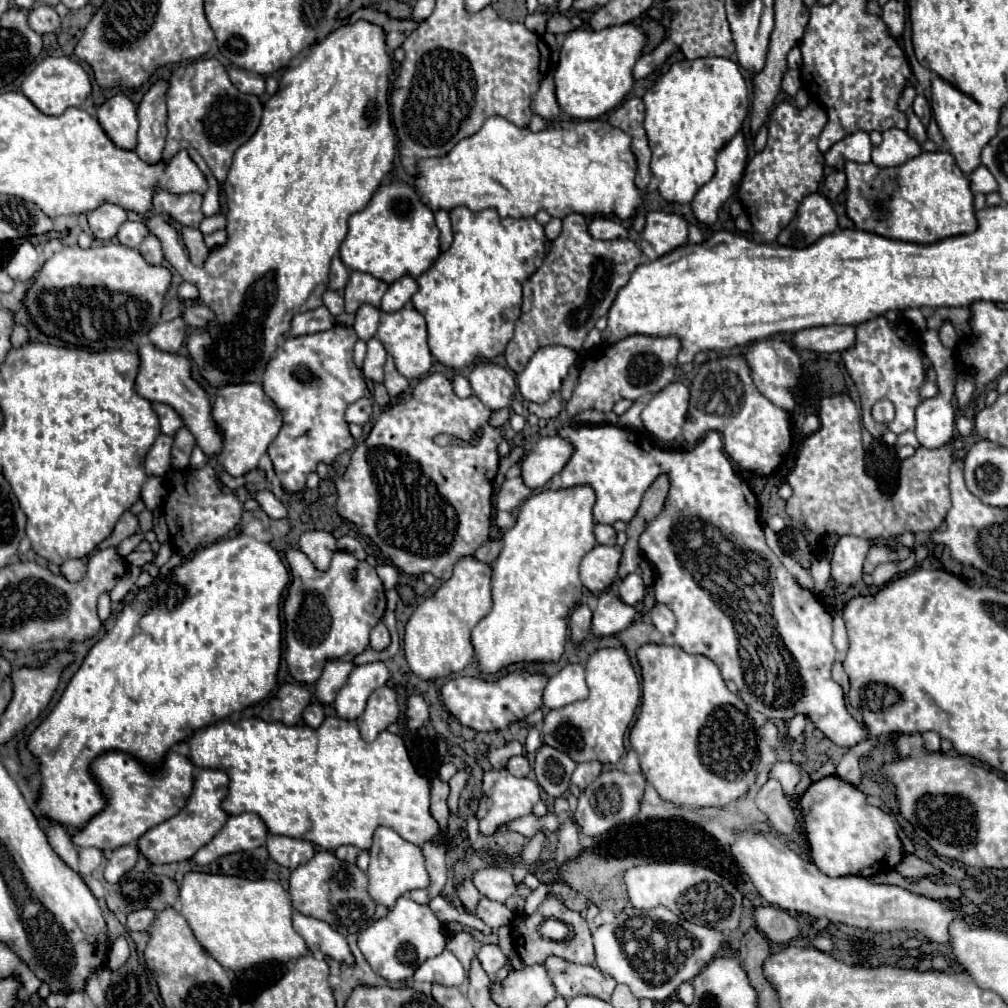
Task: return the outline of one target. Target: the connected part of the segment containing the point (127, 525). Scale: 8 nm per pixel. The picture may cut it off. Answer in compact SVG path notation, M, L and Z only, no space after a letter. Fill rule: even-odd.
M124 512L124 514L120 516L120 520L116 522L114 532L112 532L104 542L100 542L100 546L98 546L98 548L118 546L124 538L132 536L136 530L138 530L138 520L136 520L136 516L134 516L134 514L130 514L130 512Z

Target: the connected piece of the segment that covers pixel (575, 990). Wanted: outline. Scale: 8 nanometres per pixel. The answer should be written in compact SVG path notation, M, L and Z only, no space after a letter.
M546 958L542 964L556 986L556 992L564 998L574 998L580 994L596 996L600 1000L610 1000L616 982L606 978L596 966L584 966L574 962L564 962L564 958Z

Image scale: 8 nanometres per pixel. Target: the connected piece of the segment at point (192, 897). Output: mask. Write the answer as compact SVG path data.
M188 872L180 886L178 896L182 908L180 914L190 924L196 940L204 946L204 950L214 956L224 968L230 970L244 970L248 966L260 964L264 960L280 960L286 962L290 958L300 958L308 954L304 938L296 934L292 928L292 904L288 900L286 890L274 880L248 880L240 876L226 876L226 874L204 874L204 872Z

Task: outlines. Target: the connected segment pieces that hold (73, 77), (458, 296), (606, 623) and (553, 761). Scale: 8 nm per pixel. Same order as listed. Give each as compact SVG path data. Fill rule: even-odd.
M48 56L26 76L26 80L22 82L22 92L40 112L48 116L60 116L70 106L82 106L92 92L92 84L88 72L78 62L66 56L62 58Z
M466 206L450 210L454 242L448 252L440 254L432 268L418 276L418 292L412 296L414 308L426 318L428 324L428 346L432 356L452 368L464 368L474 358L490 360L504 352L508 340L514 334L514 322L520 316L522 304L522 282L532 276L546 254L544 228L536 220L500 220L494 208L472 212Z
M604 592L598 596L598 604L592 616L592 634L598 636L612 636L630 626L634 620L636 608L626 606L620 602L618 596Z
M542 744L542 748L536 752L536 780L544 788L548 796L562 796L570 786L570 776L576 768L576 762L570 760L568 754Z

